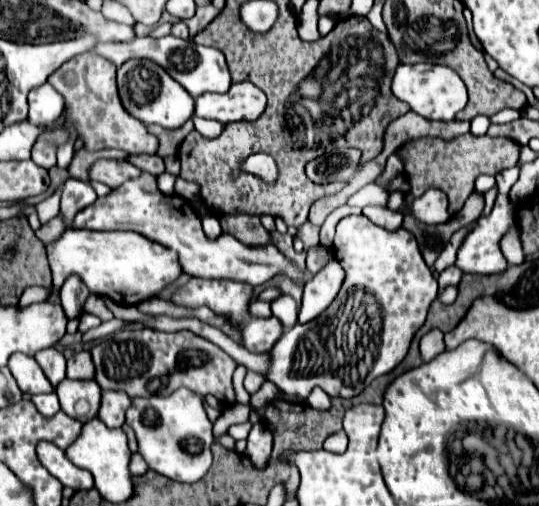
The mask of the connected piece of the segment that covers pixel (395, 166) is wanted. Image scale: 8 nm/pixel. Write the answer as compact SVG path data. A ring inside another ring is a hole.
M390 155L390 157L388 157L388 161L386 161L386 167L384 167L384 171L380 173L380 177L378 177L376 181L378 181L378 185L386 185L388 181L392 181L392 177L400 175L402 171L404 171L402 159L400 159L398 155Z

